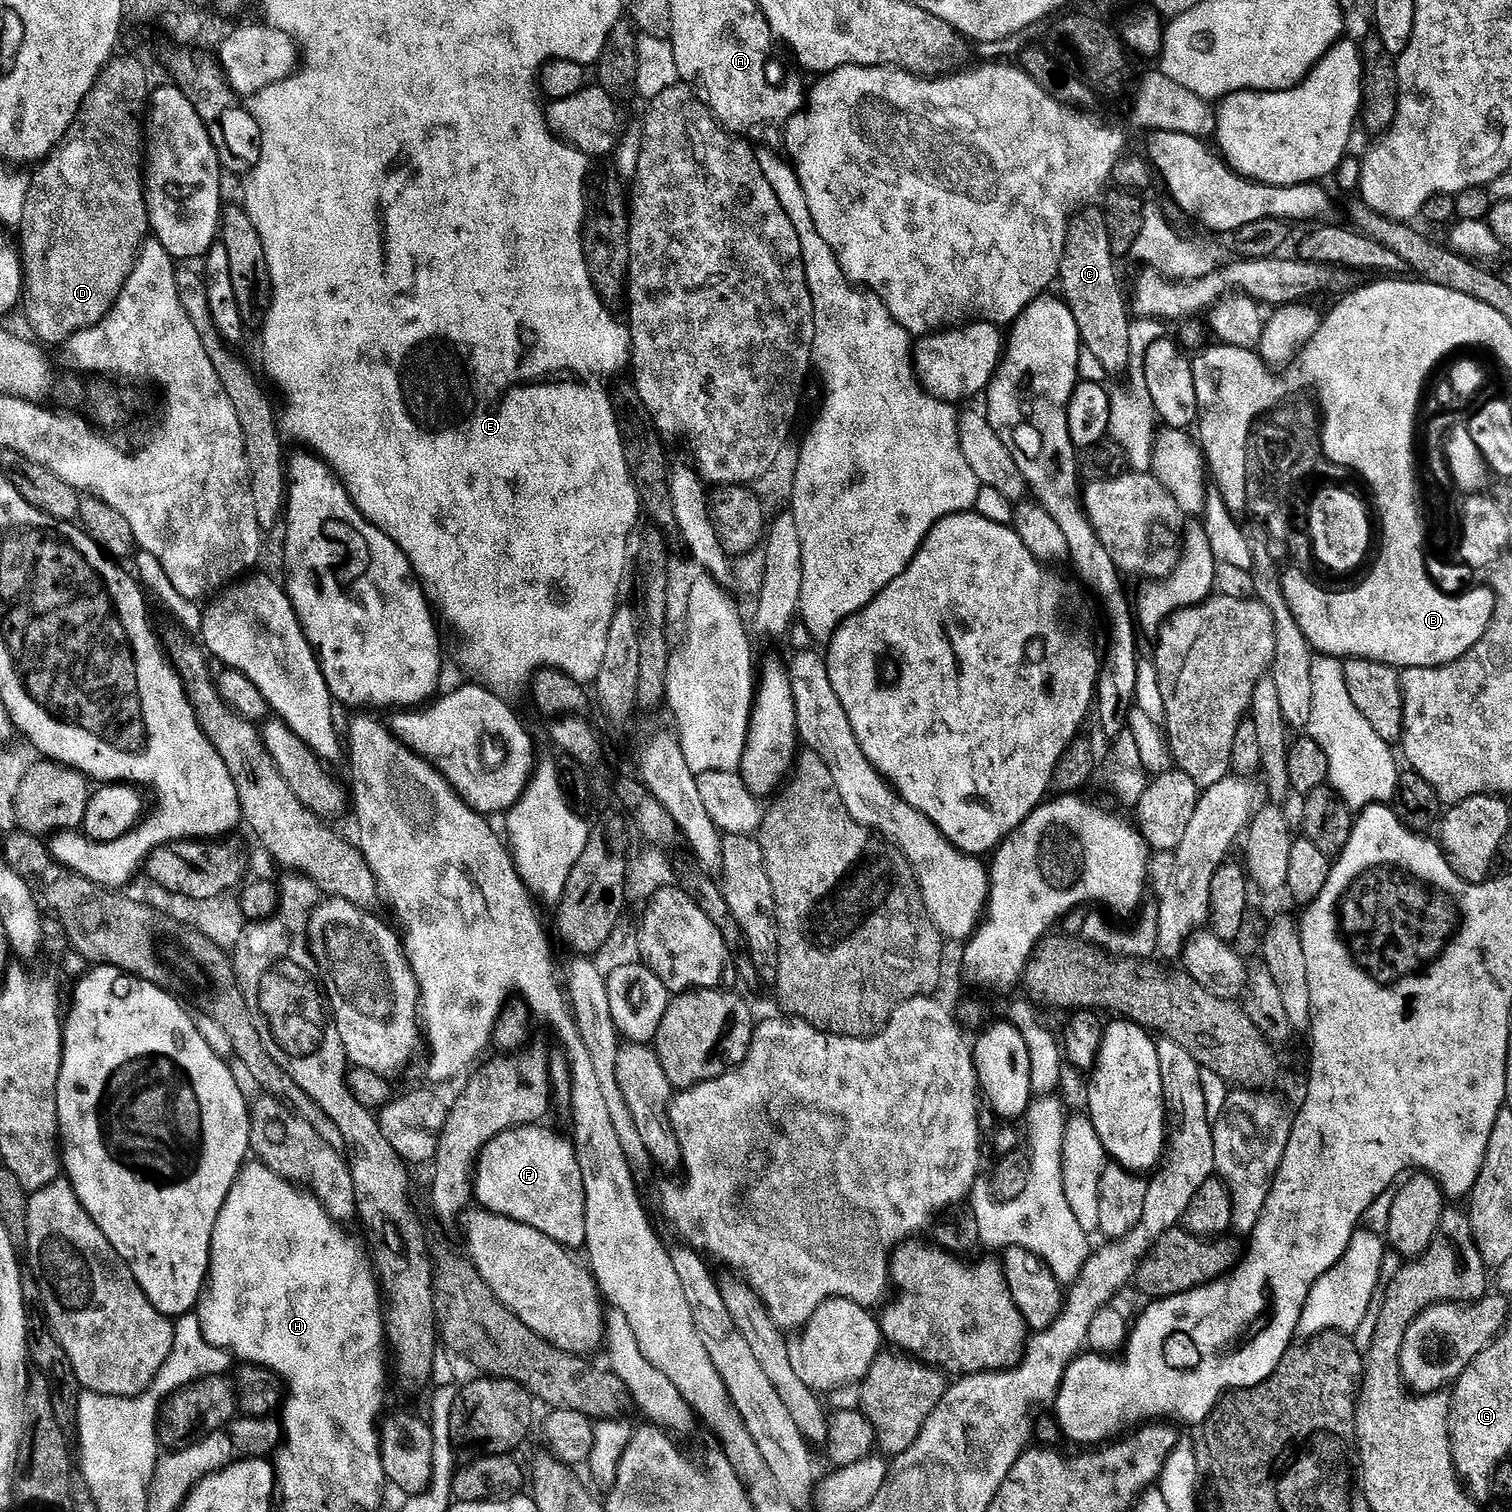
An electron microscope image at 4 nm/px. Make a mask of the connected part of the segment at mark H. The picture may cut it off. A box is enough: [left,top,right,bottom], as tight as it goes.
[206,1160,386,1424]

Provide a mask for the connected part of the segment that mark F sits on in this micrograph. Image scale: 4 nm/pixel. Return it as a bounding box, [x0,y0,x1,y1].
[474,1126,585,1246]

